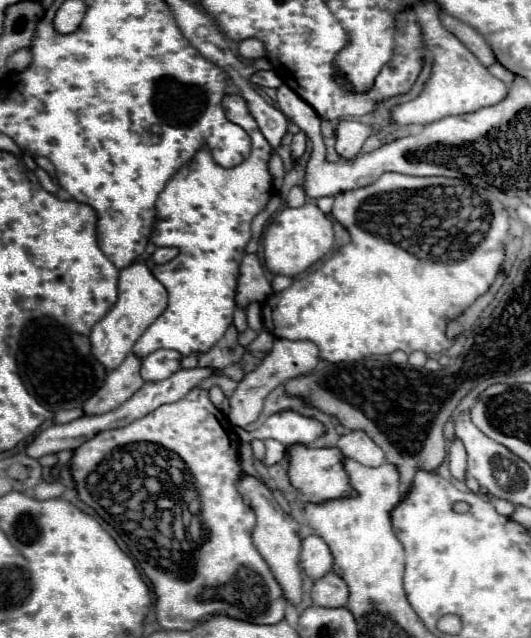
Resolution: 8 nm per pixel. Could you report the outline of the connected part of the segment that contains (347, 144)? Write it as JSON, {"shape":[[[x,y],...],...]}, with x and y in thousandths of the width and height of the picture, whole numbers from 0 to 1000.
{"shape":[[[672,190],[638,193],[635,205],[635,240],[650,249],[665,249],[680,240],[680,230],[695,212],[702,212],[702,199]]]}

